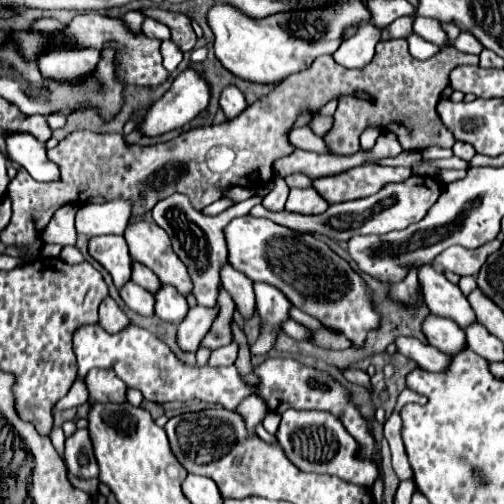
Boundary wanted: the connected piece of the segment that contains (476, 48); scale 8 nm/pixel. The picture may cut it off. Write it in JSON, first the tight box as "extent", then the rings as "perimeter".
{"extent":[453,32,483,54],"perimeter":[[[461,32],[461,36],[453,42],[453,46],[461,52],[467,52],[467,54],[481,54],[481,50],[483,50],[481,42],[477,42],[477,38],[471,36],[469,32]]]}

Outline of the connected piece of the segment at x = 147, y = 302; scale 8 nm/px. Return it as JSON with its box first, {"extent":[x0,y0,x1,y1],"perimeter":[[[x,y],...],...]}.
{"extent":[121,282,155,318],"perimeter":[[[129,282],[129,284],[123,286],[121,298],[139,316],[145,316],[145,318],[155,316],[155,312],[153,312],[153,294],[149,294],[141,286],[137,286],[135,282]]]}

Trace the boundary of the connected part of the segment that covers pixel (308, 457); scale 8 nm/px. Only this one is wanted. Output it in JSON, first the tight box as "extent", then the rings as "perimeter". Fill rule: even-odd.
{"extent":[277,408,377,490],"perimeter":[[[293,408],[285,410],[281,414],[277,440],[285,456],[303,472],[337,476],[349,484],[357,484],[369,490],[373,488],[373,480],[377,480],[377,466],[369,464],[369,460],[361,460],[357,440],[349,436],[341,420],[337,420],[337,416],[333,416],[331,412],[325,410],[297,412]]]}

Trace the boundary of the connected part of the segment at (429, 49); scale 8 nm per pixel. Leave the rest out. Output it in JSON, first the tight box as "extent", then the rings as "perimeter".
{"extent":[407,34,441,60],"perimeter":[[[411,34],[411,36],[407,38],[407,42],[409,42],[411,54],[413,54],[415,58],[419,58],[419,60],[427,60],[429,56],[435,56],[437,52],[441,52],[439,46],[435,46],[435,44],[423,40],[423,38],[417,36],[417,34]]]}

